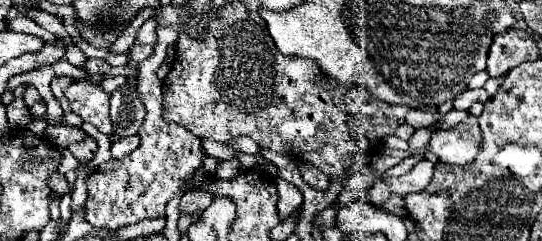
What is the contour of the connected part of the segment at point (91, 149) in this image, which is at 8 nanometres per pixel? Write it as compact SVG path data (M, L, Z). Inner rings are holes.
M87 138L85 144L75 144L75 146L69 146L71 154L79 160L79 162L89 162L97 150L97 142L95 138Z

